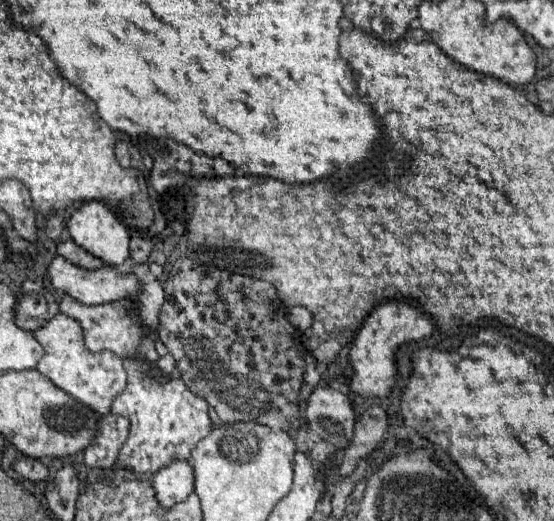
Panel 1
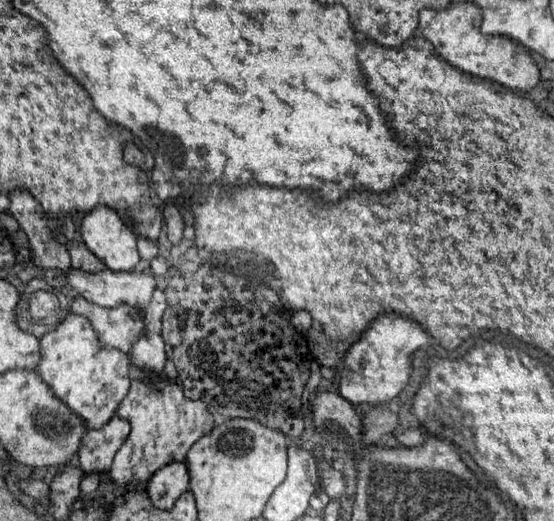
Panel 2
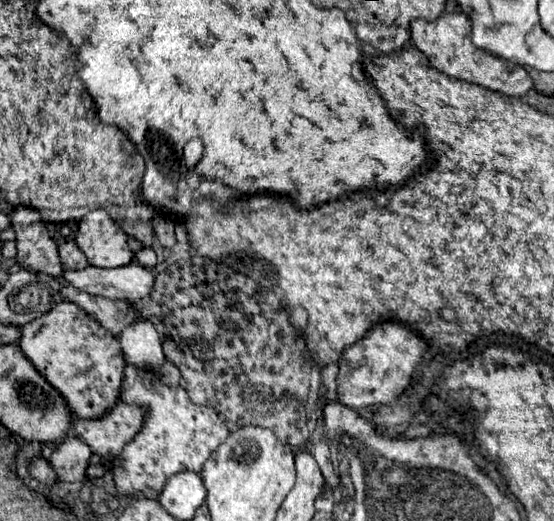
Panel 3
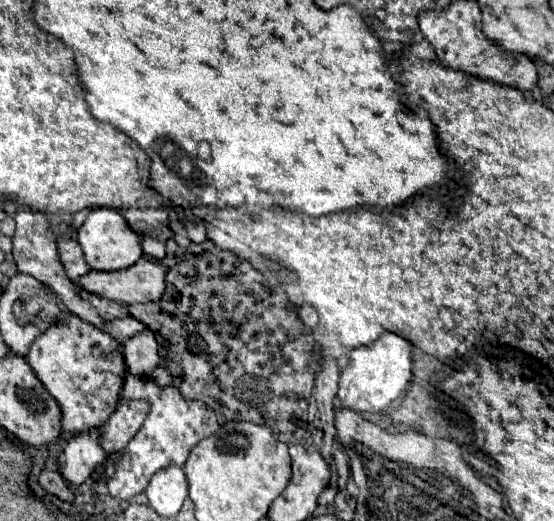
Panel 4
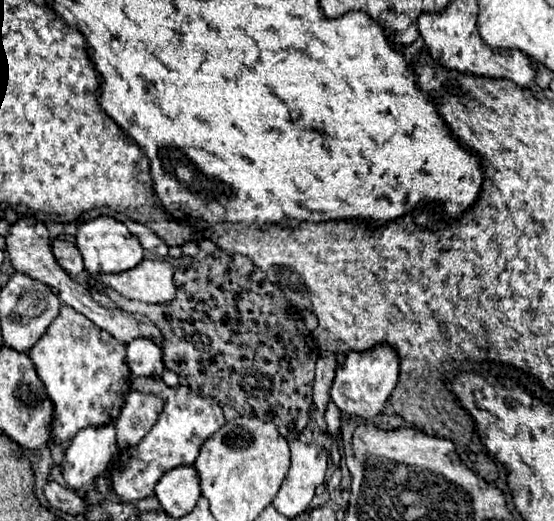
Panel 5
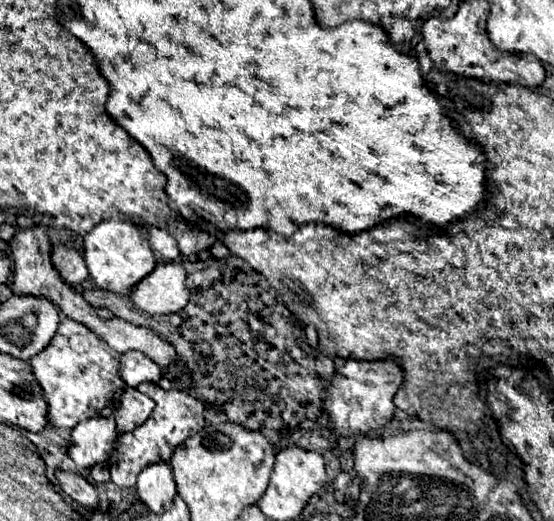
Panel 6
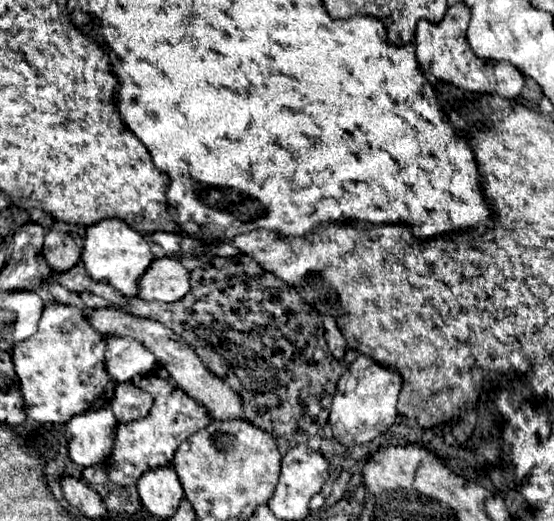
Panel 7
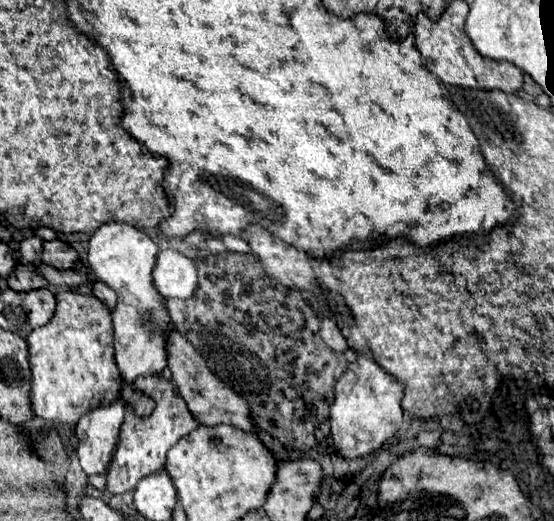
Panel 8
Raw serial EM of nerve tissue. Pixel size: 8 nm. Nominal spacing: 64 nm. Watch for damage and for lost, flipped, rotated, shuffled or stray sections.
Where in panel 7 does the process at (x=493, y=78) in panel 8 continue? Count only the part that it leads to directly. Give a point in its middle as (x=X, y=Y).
(x=443, y=50)

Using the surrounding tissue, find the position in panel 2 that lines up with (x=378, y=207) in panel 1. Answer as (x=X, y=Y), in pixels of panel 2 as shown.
(x=373, y=207)

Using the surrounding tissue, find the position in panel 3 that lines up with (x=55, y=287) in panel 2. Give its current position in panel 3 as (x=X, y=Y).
(x=41, y=280)

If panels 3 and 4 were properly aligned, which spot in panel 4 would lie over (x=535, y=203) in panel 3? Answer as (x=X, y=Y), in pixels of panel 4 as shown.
(x=528, y=215)

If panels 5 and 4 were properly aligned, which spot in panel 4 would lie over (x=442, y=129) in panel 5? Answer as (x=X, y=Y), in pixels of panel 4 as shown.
(x=437, y=134)

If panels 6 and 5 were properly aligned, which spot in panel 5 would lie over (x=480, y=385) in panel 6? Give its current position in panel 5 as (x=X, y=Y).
(x=469, y=397)

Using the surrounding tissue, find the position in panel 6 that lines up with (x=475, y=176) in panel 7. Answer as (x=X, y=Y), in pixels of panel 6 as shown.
(x=485, y=165)

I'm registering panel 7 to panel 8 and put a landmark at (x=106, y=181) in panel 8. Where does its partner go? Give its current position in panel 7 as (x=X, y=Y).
(x=115, y=178)

